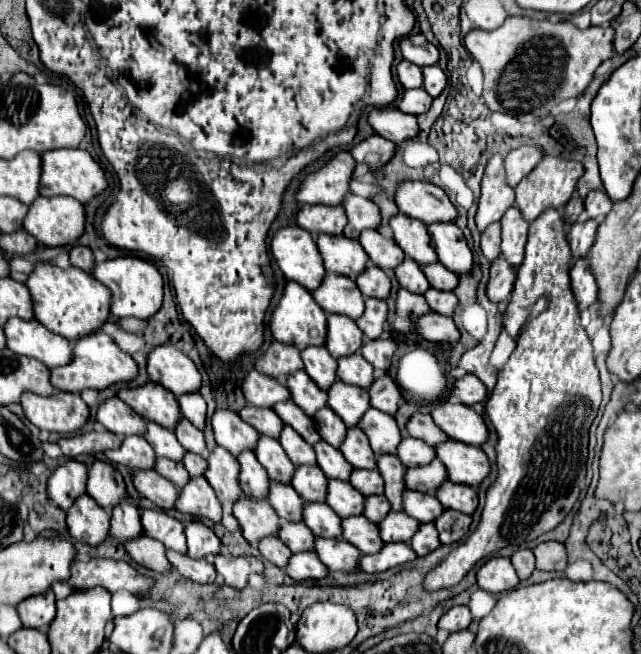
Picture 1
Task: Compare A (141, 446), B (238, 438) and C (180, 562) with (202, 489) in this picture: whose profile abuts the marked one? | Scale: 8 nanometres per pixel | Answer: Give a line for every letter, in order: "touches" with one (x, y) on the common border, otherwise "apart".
A: apart
B: apart
C: apart

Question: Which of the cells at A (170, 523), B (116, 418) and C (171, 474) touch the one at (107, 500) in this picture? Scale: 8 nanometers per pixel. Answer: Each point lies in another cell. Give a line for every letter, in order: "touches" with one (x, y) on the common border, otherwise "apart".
A: apart
B: apart
C: apart

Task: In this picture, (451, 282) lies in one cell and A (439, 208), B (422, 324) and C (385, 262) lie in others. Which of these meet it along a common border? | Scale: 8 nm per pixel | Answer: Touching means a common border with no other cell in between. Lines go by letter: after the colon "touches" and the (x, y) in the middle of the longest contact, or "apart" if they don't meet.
A: apart
B: apart
C: apart

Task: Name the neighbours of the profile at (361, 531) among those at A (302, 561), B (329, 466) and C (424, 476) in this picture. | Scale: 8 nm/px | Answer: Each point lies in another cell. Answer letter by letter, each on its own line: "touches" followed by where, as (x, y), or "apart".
A: apart
B: apart
C: apart

